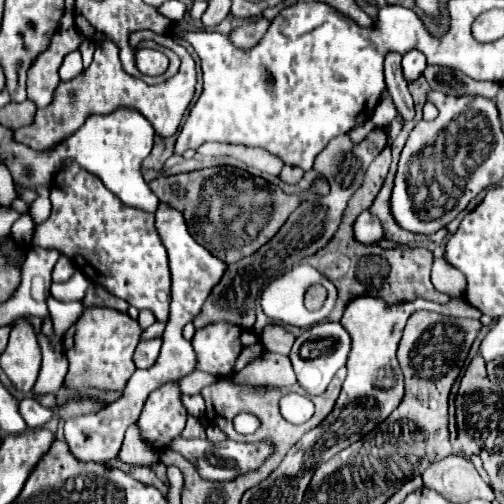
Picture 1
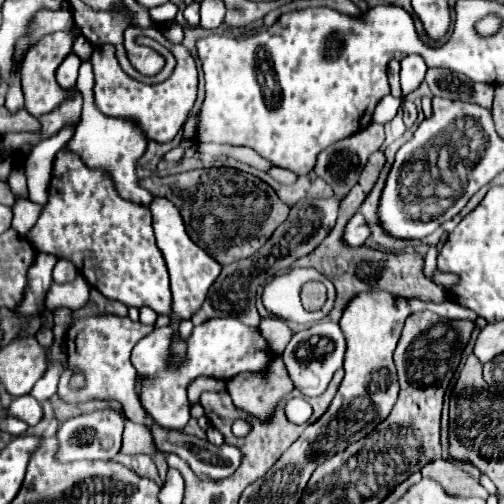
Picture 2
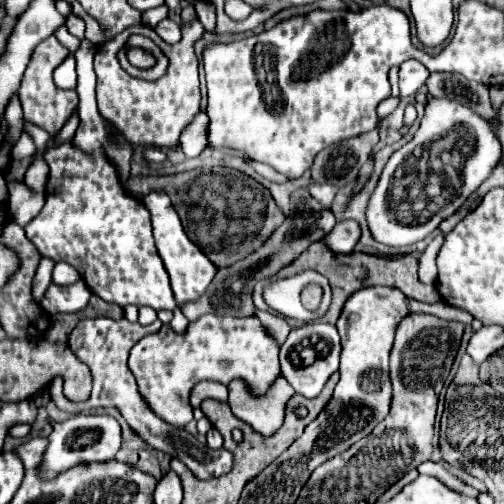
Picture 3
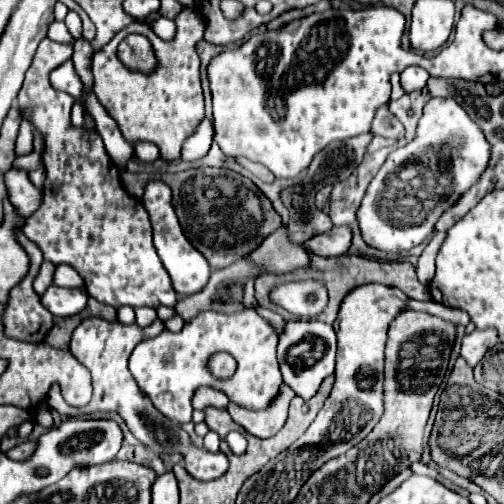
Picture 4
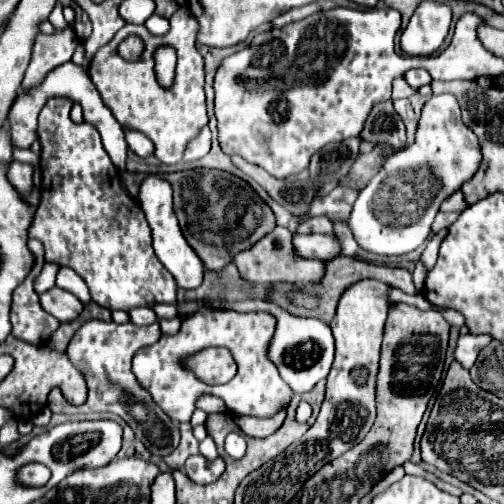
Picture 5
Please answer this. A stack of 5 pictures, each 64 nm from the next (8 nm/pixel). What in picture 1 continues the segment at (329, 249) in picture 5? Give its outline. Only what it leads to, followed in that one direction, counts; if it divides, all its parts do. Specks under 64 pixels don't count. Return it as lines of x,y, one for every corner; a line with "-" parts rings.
362,212
354,224
354,236
356,240
360,242
366,242
366,244
376,244
384,238
384,228
382,228
382,222
378,220
376,214
372,212

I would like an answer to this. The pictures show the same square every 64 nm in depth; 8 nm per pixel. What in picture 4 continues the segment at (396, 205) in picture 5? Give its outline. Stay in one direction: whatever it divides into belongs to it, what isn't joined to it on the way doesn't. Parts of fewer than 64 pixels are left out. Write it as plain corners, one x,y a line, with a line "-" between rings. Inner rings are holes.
430,98
414,140
386,158
366,190
358,208
362,238
384,252
408,252
422,244
432,234
436,220
480,180
490,158
492,148
466,110
452,98
-
426,154
436,154
436,160
422,162
420,158

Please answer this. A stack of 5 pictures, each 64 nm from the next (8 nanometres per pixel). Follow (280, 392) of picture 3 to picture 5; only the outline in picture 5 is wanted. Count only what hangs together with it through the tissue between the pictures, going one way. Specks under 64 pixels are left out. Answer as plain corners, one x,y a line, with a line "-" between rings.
282,408
282,412
276,412
276,416
268,416
268,418
258,418
258,416
232,416
232,418
246,436
266,438
282,426
286,418
286,408

